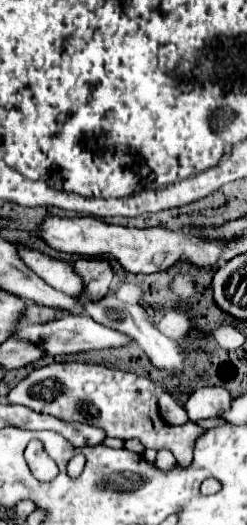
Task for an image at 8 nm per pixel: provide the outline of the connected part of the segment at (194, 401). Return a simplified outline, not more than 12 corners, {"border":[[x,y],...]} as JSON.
{"border":[[202,387],[184,409],[191,421],[216,417],[230,405],[224,387]]}

